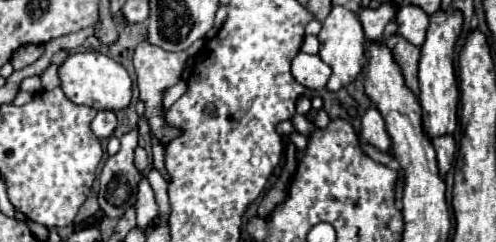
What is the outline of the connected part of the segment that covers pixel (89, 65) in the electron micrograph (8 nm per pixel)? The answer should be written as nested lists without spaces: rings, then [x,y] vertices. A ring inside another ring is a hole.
[[[77,52],[71,54],[59,68],[59,76],[61,76],[61,88],[65,92],[65,96],[75,102],[75,104],[83,104],[83,106],[91,106],[95,110],[123,110],[129,106],[131,102],[131,76],[129,72],[115,60],[111,60],[109,56],[103,56],[99,52]]]

